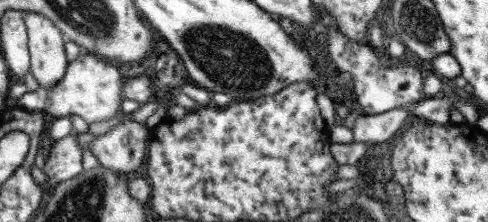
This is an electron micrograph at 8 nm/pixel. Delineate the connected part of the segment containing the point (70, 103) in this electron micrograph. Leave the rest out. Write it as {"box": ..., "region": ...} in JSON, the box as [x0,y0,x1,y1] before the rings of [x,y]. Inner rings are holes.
{"box":[18,52,124,124],"region":[[[82,52],[74,61],[69,62],[64,76],[51,87],[38,87],[33,95],[20,97],[18,108],[27,111],[40,111],[58,117],[80,116],[86,123],[92,124],[112,119],[122,112],[120,104],[124,101],[120,72],[104,64],[101,57]]]}

